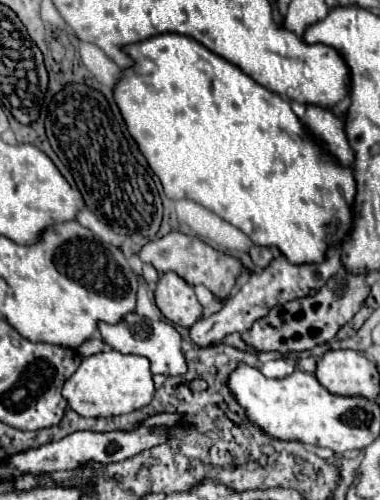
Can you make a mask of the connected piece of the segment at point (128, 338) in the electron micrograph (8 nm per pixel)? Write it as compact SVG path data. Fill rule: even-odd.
M129 313L121 319L121 323L97 323L101 339L105 345L109 345L115 351L121 353L133 353L133 355L143 355L151 361L151 373L161 373L161 375L185 375L187 363L181 353L181 335L175 331L175 327L167 321L153 321L147 317L141 317L139 313Z

